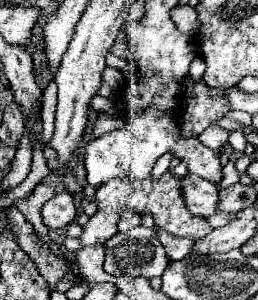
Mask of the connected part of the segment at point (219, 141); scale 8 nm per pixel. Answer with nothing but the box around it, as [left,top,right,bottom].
[197,126,229,150]

